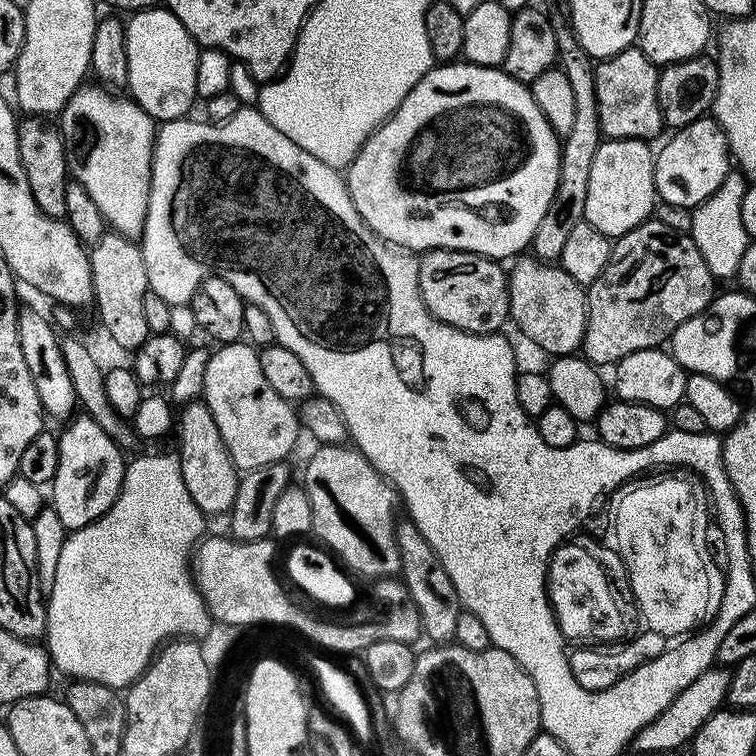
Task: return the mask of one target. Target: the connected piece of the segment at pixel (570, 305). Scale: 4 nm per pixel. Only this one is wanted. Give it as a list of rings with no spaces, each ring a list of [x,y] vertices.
[[[524,254],[515,261],[516,265],[513,266],[512,272],[507,273],[508,277],[508,314],[511,323],[517,324],[520,327],[520,332],[528,340],[533,340],[538,347],[544,352],[549,352],[549,357],[555,358],[557,356],[570,356],[581,351],[582,345],[584,343],[584,335],[586,334],[586,318],[588,317],[588,293],[586,291],[585,285],[574,282],[574,278],[570,278],[570,274],[566,274],[566,270],[557,266],[552,262],[545,262],[543,260],[536,259],[535,256],[531,254]]]

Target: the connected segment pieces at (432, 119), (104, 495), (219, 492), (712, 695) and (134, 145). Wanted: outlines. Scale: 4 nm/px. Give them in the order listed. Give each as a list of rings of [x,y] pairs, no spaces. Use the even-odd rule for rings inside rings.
[[[440,62],[412,87],[410,94],[406,94],[404,101],[358,150],[346,169],[346,183],[350,198],[358,214],[364,219],[364,227],[379,236],[384,243],[412,254],[433,252],[435,248],[449,248],[459,252],[476,252],[500,262],[503,261],[503,256],[515,257],[531,245],[534,230],[538,230],[546,210],[550,210],[550,198],[554,198],[554,190],[558,186],[561,147],[561,137],[557,136],[550,122],[546,122],[542,110],[538,110],[538,102],[534,102],[531,87],[525,81],[507,76],[503,67],[483,68],[467,62]]]
[[[87,414],[73,415],[63,428],[64,433],[61,431],[58,436],[58,474],[54,474],[50,485],[52,491],[50,507],[57,512],[64,528],[75,530],[94,522],[102,514],[106,514],[106,510],[110,510],[110,506],[120,493],[126,456],[120,453],[123,452],[121,445],[114,443],[110,434],[106,434],[106,430],[102,430],[102,426],[98,426],[98,422],[94,422],[94,418]]]
[[[203,399],[192,400],[179,409],[178,432],[179,428],[178,455],[182,478],[186,482],[186,490],[190,490],[190,498],[194,498],[201,512],[209,517],[216,516],[219,512],[220,515],[227,514],[232,509],[234,494],[240,485],[240,476],[235,462],[226,450],[226,442],[222,442],[222,434],[218,434],[218,422],[214,422],[214,414],[210,414]]]
[[[724,666],[706,669],[698,678],[694,678],[694,682],[690,682],[690,686],[686,686],[686,690],[682,690],[682,694],[678,694],[678,698],[674,698],[674,702],[670,702],[670,706],[666,706],[666,710],[658,714],[658,718],[646,722],[646,726],[638,730],[630,745],[631,751],[676,752],[683,744],[684,747],[691,745],[698,730],[702,730],[708,719],[725,707],[731,677],[731,671]]]
[[[93,85],[78,89],[60,113],[69,173],[90,194],[105,223],[114,232],[136,240],[144,233],[149,206],[156,122],[129,97],[114,98],[111,91]]]

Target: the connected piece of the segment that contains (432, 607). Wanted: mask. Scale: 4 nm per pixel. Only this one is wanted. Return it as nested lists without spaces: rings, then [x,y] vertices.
[[[410,518],[397,521],[395,542],[398,544],[400,578],[408,591],[408,596],[420,614],[420,624],[423,635],[436,644],[449,643],[455,639],[454,629],[458,623],[458,614],[462,605],[457,590],[442,566],[441,560],[433,547],[422,536],[415,523]]]

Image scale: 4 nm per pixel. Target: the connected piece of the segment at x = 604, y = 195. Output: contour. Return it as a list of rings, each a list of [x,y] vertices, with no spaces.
[[[605,139],[600,143],[590,165],[590,187],[584,211],[584,219],[594,230],[602,230],[609,238],[619,238],[653,215],[658,197],[654,178],[657,157],[652,156],[652,147],[647,140]]]

